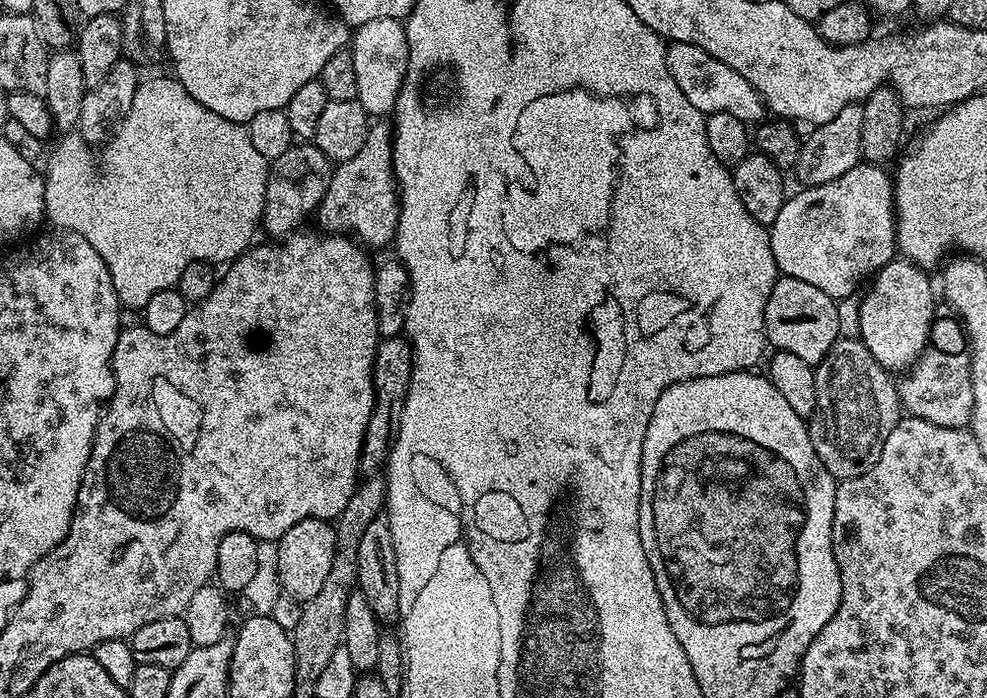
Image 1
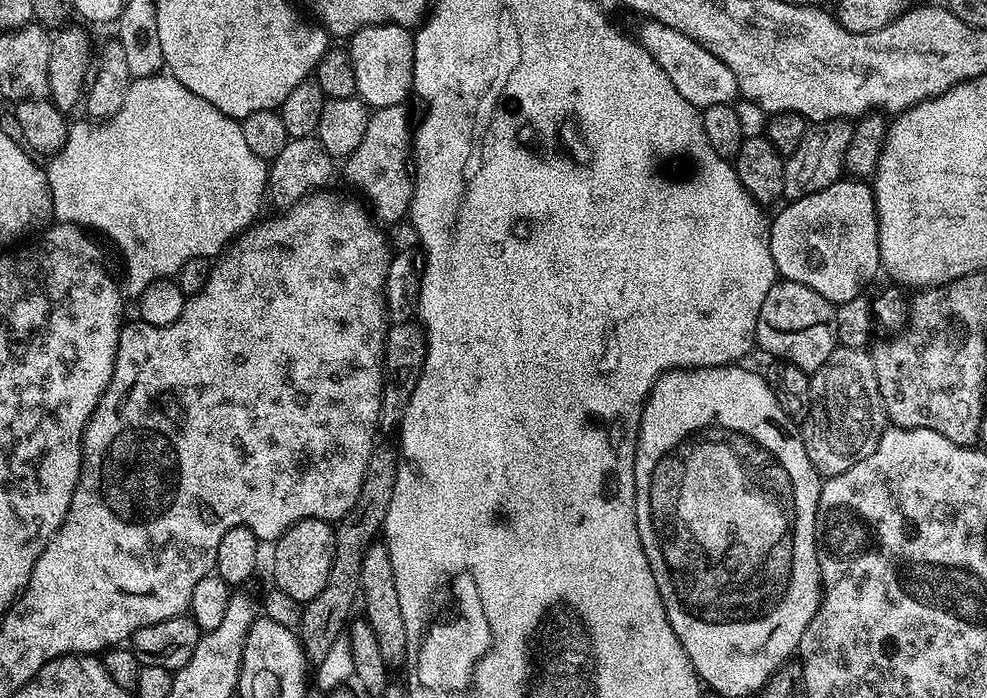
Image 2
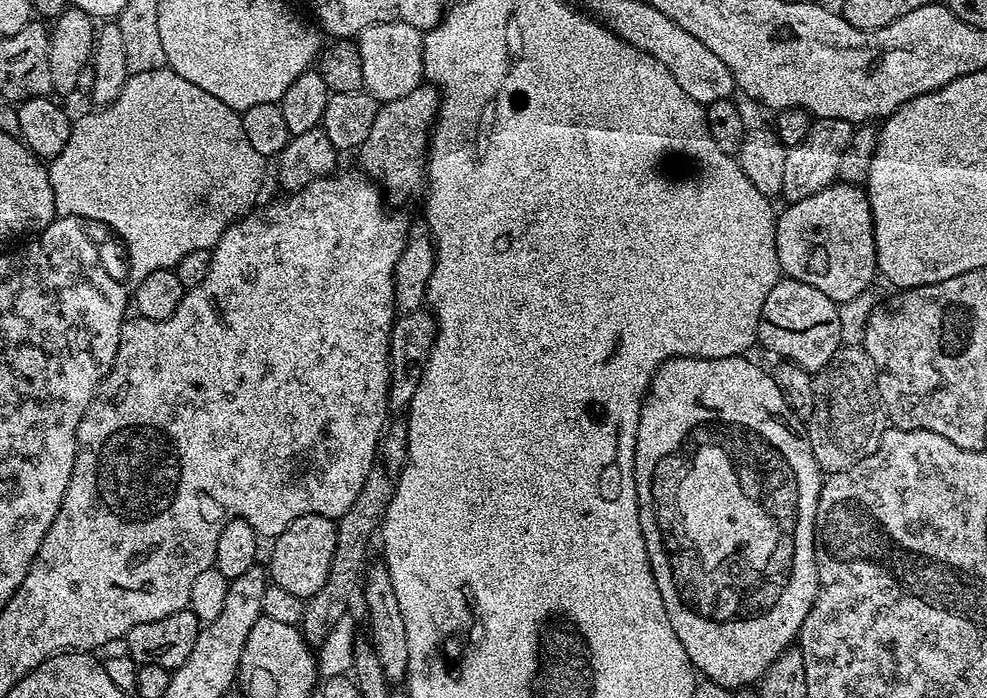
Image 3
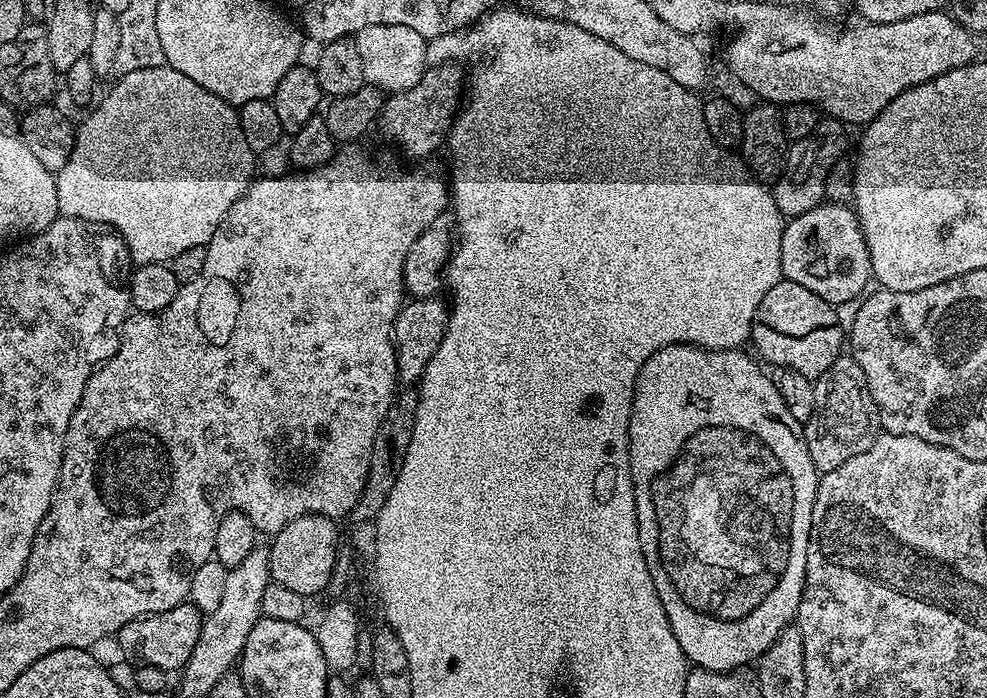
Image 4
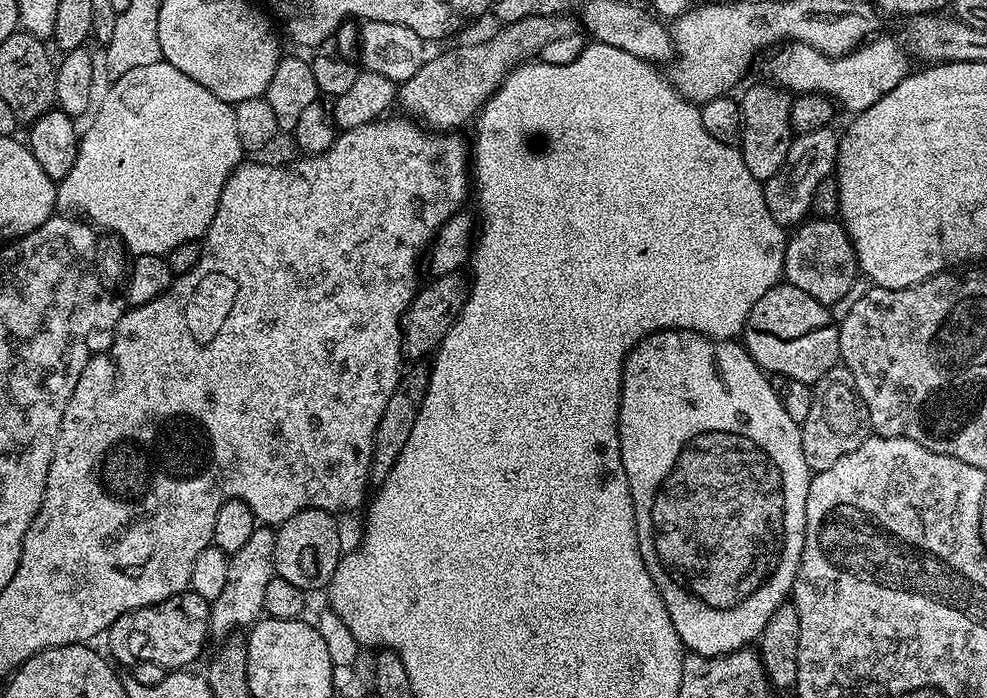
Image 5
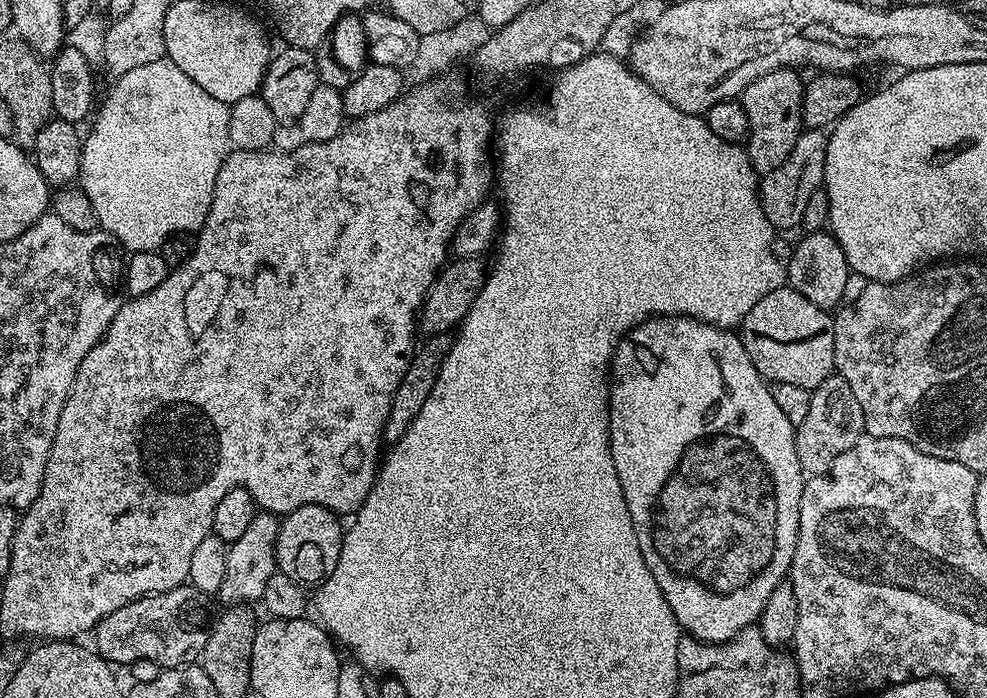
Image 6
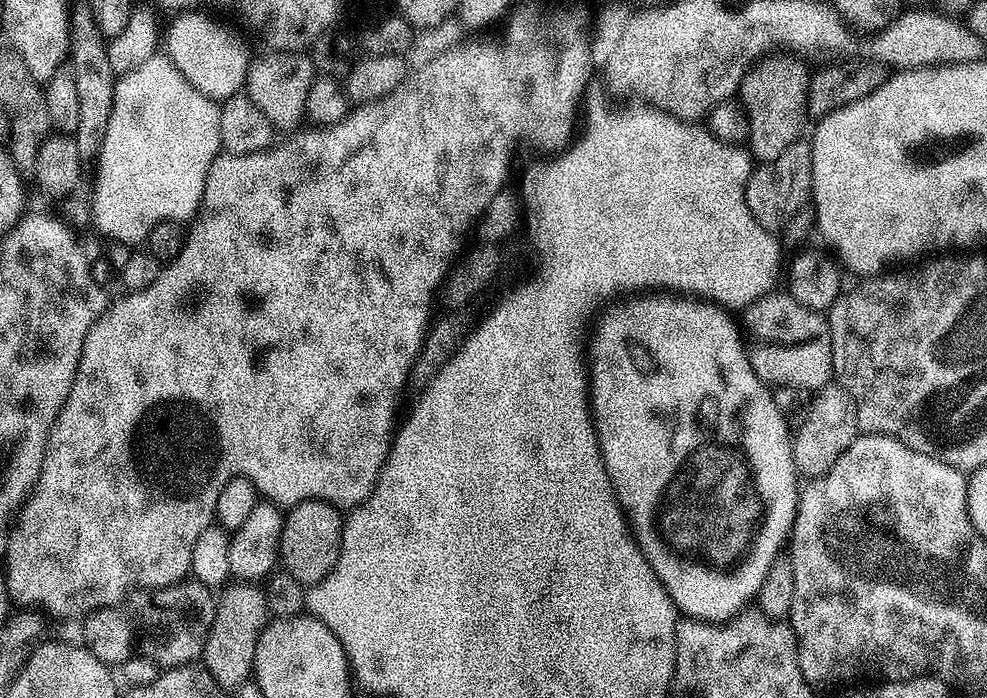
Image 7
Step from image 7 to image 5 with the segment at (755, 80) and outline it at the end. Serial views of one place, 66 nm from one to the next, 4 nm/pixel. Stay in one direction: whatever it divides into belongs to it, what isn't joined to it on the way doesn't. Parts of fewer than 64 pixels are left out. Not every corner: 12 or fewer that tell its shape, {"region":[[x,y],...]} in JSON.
{"region":[[771,82],[739,97],[746,170],[778,174],[794,139],[793,97]]}

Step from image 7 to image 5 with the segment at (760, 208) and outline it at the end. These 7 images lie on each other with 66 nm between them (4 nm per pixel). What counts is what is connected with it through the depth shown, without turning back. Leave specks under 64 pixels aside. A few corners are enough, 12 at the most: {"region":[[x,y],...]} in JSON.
{"region":[[835,127],[799,133],[763,181],[778,223],[812,212],[840,153]]}

